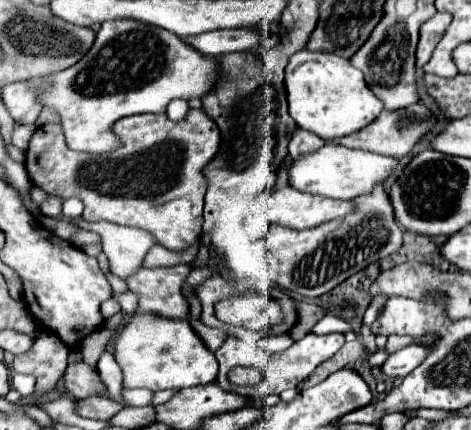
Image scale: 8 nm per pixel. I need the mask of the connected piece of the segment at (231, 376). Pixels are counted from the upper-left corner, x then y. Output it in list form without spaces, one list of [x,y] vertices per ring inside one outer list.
[[[237,366],[228,374],[228,379],[233,385],[241,385],[241,387],[255,387],[263,381],[263,373],[257,371],[255,367]]]

